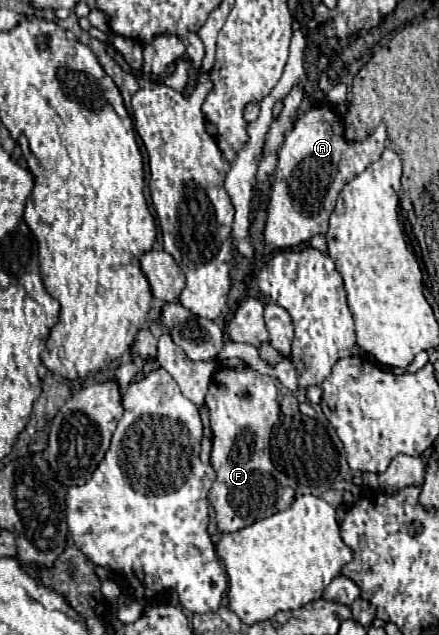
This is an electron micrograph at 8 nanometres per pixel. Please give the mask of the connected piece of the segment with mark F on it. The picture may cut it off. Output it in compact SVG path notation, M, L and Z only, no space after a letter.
M220 366L214 376L210 390L206 394L206 406L210 412L210 426L212 426L212 454L210 466L216 470L216 482L210 488L210 504L216 510L216 526L220 532L236 532L254 524L256 520L268 518L276 512L286 510L296 496L296 482L290 480L286 474L278 472L270 460L270 434L272 426L278 422L280 404L278 404L278 388L274 378L264 376L250 366L226 368Z

